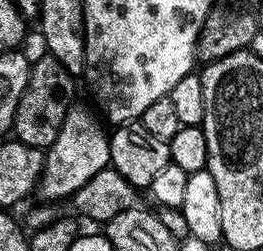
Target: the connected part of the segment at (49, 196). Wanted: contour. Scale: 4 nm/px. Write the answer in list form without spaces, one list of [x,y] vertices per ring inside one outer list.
[[[71,107],[68,115],[64,115],[64,127],[60,135],[56,135],[56,143],[45,150],[44,171],[36,190],[43,202],[58,203],[61,197],[70,199],[98,171],[110,165],[110,139],[107,130],[102,130],[103,122],[88,110],[78,108]]]

